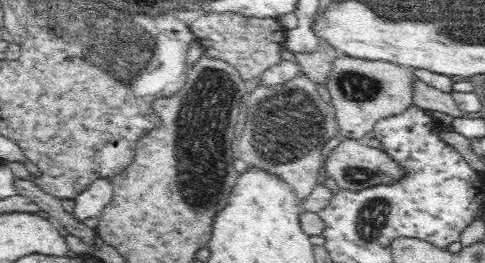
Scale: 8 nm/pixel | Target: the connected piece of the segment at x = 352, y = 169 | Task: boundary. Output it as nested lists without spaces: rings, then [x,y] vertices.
[[[349,138],[343,139],[337,147],[329,151],[323,161],[323,167],[338,186],[346,186],[347,189],[365,189],[371,185],[391,184],[403,179],[406,174],[406,166],[387,150],[371,147],[365,140]]]

